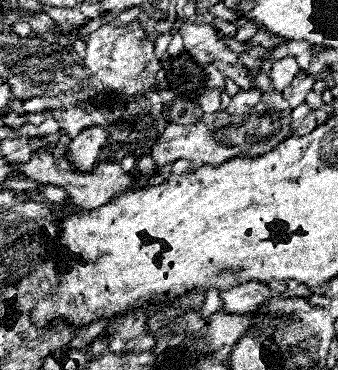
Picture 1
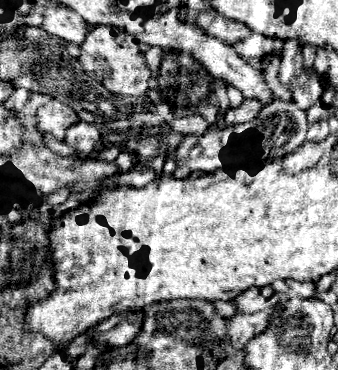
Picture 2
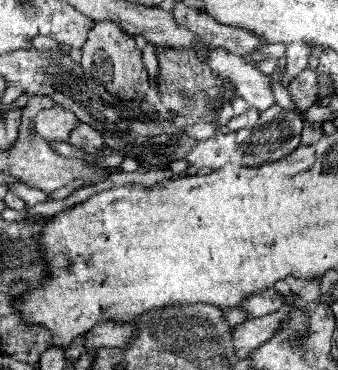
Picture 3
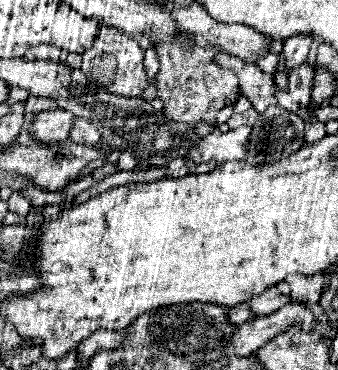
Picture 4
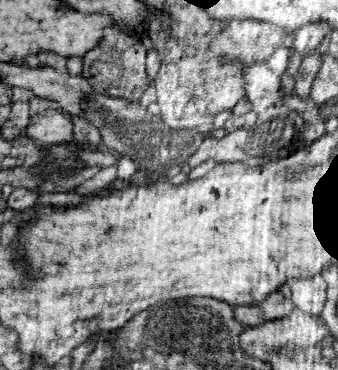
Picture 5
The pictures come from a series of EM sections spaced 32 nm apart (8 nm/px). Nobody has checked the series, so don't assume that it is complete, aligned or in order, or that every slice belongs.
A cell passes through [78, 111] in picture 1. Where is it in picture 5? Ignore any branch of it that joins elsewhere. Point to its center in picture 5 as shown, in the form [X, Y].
[50, 128]

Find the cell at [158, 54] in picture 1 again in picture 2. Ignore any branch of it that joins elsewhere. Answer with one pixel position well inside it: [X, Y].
[154, 56]

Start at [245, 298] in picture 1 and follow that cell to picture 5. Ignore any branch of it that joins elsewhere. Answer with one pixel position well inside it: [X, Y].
[276, 305]

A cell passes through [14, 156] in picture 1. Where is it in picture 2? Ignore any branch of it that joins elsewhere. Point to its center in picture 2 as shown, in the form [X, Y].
[5, 138]

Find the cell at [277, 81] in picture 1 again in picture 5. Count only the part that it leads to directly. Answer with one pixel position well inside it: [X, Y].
[309, 38]

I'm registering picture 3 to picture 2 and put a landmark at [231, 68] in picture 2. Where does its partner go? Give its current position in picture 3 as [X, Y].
[235, 75]

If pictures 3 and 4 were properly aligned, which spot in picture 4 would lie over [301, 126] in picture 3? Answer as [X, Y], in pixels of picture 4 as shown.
[301, 125]

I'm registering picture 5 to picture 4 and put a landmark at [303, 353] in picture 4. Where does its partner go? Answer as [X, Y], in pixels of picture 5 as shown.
[306, 363]

